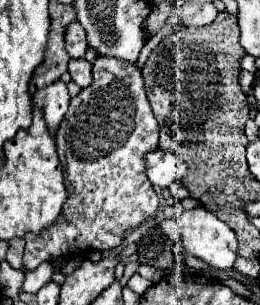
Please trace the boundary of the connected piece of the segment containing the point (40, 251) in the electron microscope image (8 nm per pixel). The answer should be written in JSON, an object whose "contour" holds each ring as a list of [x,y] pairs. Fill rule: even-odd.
{"contour":[[[98,56],[92,68],[92,84],[84,88],[70,102],[70,110],[56,132],[56,148],[64,170],[64,186],[68,200],[58,222],[40,236],[26,234],[24,266],[36,270],[42,262],[54,262],[92,250],[110,250],[122,244],[126,230],[136,228],[146,218],[158,212],[158,194],[146,176],[146,154],[158,148],[158,120],[150,108],[144,92],[144,78],[136,64],[118,60],[114,56]]]}

